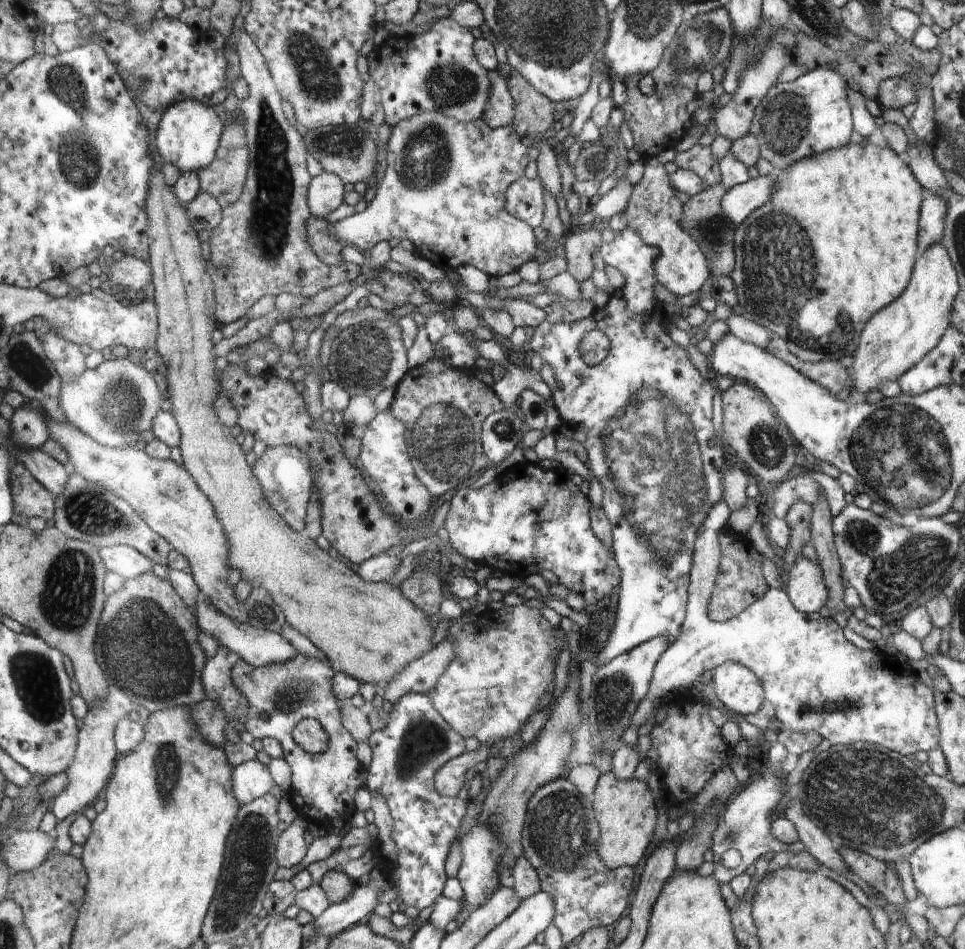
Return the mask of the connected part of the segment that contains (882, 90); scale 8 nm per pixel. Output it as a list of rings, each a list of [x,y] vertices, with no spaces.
[[[892,77],[882,81],[878,88],[878,98],[876,99],[880,107],[886,108],[904,108],[906,104],[917,100],[914,83],[908,82],[902,77]]]

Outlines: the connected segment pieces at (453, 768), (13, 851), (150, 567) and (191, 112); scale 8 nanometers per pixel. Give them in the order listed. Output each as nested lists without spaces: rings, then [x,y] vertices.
[[[482,744],[479,749],[466,751],[466,754],[446,762],[435,778],[437,790],[447,797],[458,797],[465,780],[472,773],[472,768],[490,757],[490,747],[490,744]]]
[[[20,830],[4,845],[2,856],[15,874],[36,870],[56,848],[55,835],[42,830]]]
[[[116,545],[101,549],[109,572],[116,572],[126,579],[142,578],[154,574],[156,561],[130,545]]]
[[[183,99],[166,110],[157,130],[157,148],[166,161],[176,164],[182,173],[199,172],[217,160],[225,126],[214,106],[200,100]]]

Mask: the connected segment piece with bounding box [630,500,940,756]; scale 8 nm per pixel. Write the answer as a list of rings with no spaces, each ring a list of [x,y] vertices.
[[[720,500],[718,504],[712,506],[708,516],[702,522],[700,532],[697,533],[696,545],[694,546],[696,552],[693,553],[693,568],[690,573],[688,610],[685,613],[685,622],[683,629],[681,630],[681,636],[677,638],[677,641],[674,642],[674,644],[670,644],[669,648],[665,650],[664,656],[657,661],[657,666],[654,669],[653,682],[650,685],[650,692],[646,693],[645,700],[642,701],[642,704],[638,706],[637,712],[634,713],[634,722],[630,722],[631,726],[638,726],[638,728],[640,728],[643,724],[646,724],[646,720],[654,714],[656,706],[668,696],[669,692],[692,688],[692,684],[694,684],[694,681],[698,676],[711,673],[714,669],[727,661],[741,663],[743,666],[749,667],[749,669],[757,675],[757,678],[760,679],[765,686],[766,700],[774,707],[775,720],[778,720],[780,724],[784,724],[784,728],[788,728],[792,731],[804,730],[804,732],[816,732],[816,734],[822,736],[822,739],[826,738],[832,745],[848,746],[857,743],[874,744],[876,746],[884,746],[897,752],[898,755],[906,756],[910,756],[910,754],[915,755],[917,752],[922,752],[922,750],[928,752],[928,750],[938,747],[940,745],[940,722],[936,712],[936,695],[914,672],[912,672],[910,668],[907,667],[905,660],[902,657],[892,656],[886,652],[883,653],[882,650],[874,652],[856,647],[850,641],[846,640],[846,637],[843,635],[843,626],[836,623],[836,620],[832,617],[822,617],[820,613],[804,614],[794,606],[785,590],[769,588],[768,592],[760,601],[756,601],[750,605],[749,608],[745,610],[744,614],[735,620],[728,622],[714,622],[713,619],[709,617],[710,597],[713,596],[714,585],[716,584],[716,578],[720,569],[720,538],[722,530],[727,528],[731,514],[732,511],[729,509],[729,506],[726,506],[726,503],[723,500]]]

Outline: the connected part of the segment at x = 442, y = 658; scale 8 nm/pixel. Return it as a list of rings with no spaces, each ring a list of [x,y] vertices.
[[[445,638],[424,657],[406,666],[406,670],[402,670],[402,674],[398,674],[394,682],[390,682],[385,689],[381,690],[383,700],[388,700],[394,705],[408,692],[422,694],[430,692],[456,656],[458,654],[456,654],[454,640]]]

